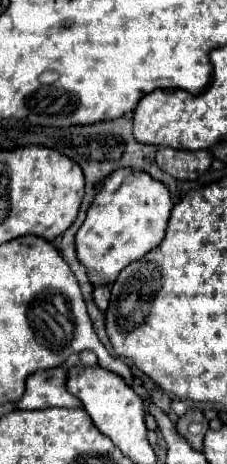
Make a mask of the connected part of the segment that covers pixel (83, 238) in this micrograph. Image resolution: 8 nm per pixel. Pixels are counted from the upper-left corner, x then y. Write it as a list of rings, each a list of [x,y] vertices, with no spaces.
[[[119,169],[115,175],[109,175],[103,185],[105,187],[101,187],[87,209],[87,217],[75,237],[77,259],[87,269],[89,281],[95,287],[111,285],[129,263],[139,261],[155,249],[165,235],[169,213],[173,209],[167,187],[143,171]]]

